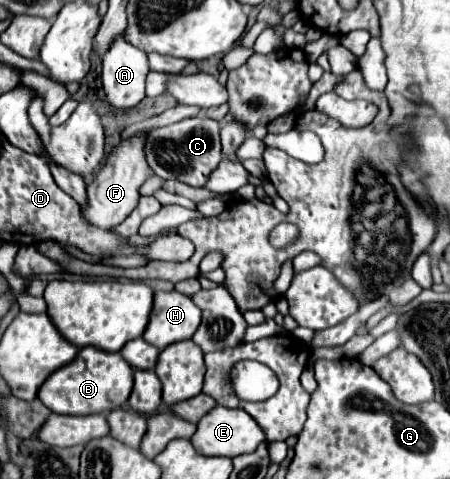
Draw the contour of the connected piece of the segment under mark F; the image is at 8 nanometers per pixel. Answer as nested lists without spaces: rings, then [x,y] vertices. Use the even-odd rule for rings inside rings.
[[[147,131],[145,133],[139,133],[139,135],[133,135],[127,141],[121,141],[111,151],[111,155],[107,157],[105,167],[101,167],[95,173],[93,181],[87,185],[87,205],[85,205],[85,209],[81,209],[81,213],[83,213],[83,219],[89,225],[99,227],[99,229],[105,229],[105,231],[111,231],[137,205],[139,187],[143,185],[143,181],[151,173],[151,169],[145,163],[145,155],[143,155],[143,139],[145,139],[145,135],[147,135]]]

